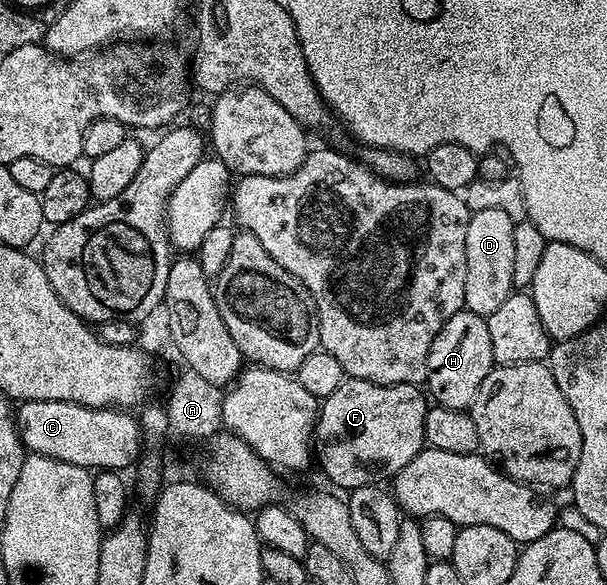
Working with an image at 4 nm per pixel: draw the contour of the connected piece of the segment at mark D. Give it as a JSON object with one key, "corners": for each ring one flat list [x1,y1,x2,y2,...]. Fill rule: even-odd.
{"corners":[[485,208,484,210,472,213,469,220,469,229,465,231,465,300,464,307,472,310,473,313,481,317,489,317,516,289,513,282,513,232,516,223,498,208]]}

